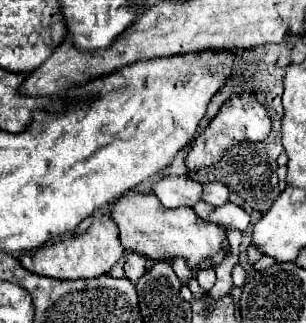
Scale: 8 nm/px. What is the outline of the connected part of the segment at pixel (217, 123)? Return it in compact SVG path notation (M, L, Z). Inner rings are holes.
M254 92L234 94L230 100L224 102L220 112L208 122L208 126L192 142L192 146L188 148L188 154L184 158L184 164L188 170L200 170L206 166L214 166L224 158L224 154L230 148L234 148L242 142L262 142L268 138L270 130L272 130L272 120L270 120L268 108L258 102L256 94Z

